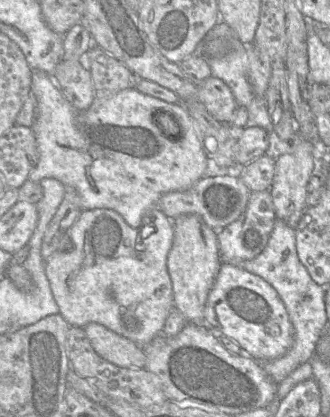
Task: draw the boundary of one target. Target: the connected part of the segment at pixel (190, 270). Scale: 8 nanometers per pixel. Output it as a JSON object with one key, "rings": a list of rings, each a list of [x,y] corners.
{"rings":[[[186,214],[173,220],[174,238],[167,257],[167,268],[173,288],[174,306],[187,322],[205,325],[204,309],[222,260],[216,231],[196,214]]]}

